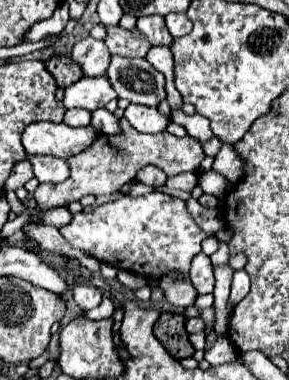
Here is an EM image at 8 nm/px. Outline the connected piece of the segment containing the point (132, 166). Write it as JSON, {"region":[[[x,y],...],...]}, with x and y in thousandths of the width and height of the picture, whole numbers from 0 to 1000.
{"region":[[[419,311],[419,337],[426,337],[426,353],[412,353],[412,358],[349,353],[329,368],[322,389],[301,389],[294,400],[246,411],[239,416],[239,437],[246,437],[239,474],[225,474],[211,484],[135,484],[135,495],[114,505],[114,521],[128,537],[121,537],[121,563],[100,579],[107,589],[135,584],[142,558],[204,547],[204,542],[232,542],[239,532],[273,532],[301,511],[356,516],[363,495],[377,495],[377,511],[412,505],[412,495],[433,489],[439,479],[453,479],[495,437],[522,432],[522,437],[557,442],[578,463],[606,463],[626,453],[682,447],[696,421],[709,416],[709,405],[696,395],[696,374],[682,374],[661,358],[612,363],[612,358],[592,358],[585,347],[481,353],[467,337],[453,337],[439,326],[433,311]]]}

